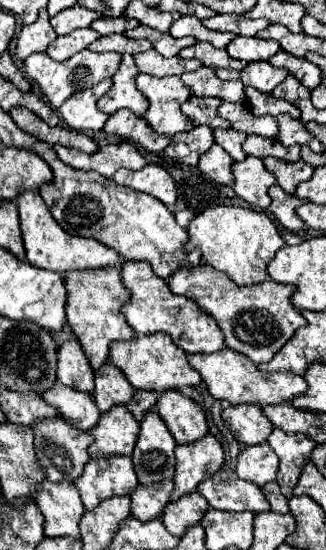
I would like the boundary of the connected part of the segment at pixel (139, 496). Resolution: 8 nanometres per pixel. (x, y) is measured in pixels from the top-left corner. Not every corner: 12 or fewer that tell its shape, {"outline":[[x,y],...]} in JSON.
{"outline":[[173,481],[139,485],[131,515],[141,523],[159,519]]}

